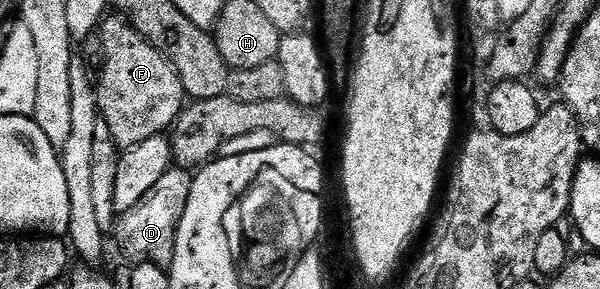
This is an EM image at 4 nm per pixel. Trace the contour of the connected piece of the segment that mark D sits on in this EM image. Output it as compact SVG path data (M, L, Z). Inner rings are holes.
M170 167L163 179L155 183L155 187L131 211L120 214L115 221L117 241L130 253L130 258L147 265L168 267L175 259L175 239L177 228L183 219L183 211L187 211L189 189L193 185L190 170Z

